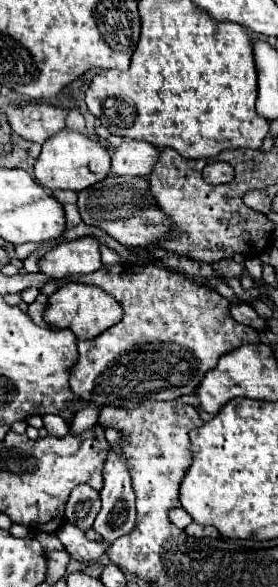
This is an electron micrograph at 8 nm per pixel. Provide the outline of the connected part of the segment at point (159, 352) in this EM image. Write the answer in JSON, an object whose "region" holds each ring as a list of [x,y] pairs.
{"region":[[[155,264],[101,266],[97,272],[79,276],[77,282],[91,282],[95,286],[101,286],[117,302],[121,302],[125,310],[125,316],[119,324],[111,326],[93,340],[77,344],[79,358],[71,368],[71,390],[77,398],[91,398],[91,402],[97,406],[113,404],[115,400],[175,400],[183,394],[191,394],[195,390],[195,384],[199,384],[201,376],[205,376],[207,370],[215,368],[219,356],[231,352],[233,348],[239,348],[241,344],[259,342],[257,330],[231,318],[229,302],[223,296],[219,300],[219,294],[205,284],[191,280],[183,274],[159,268]]]}

